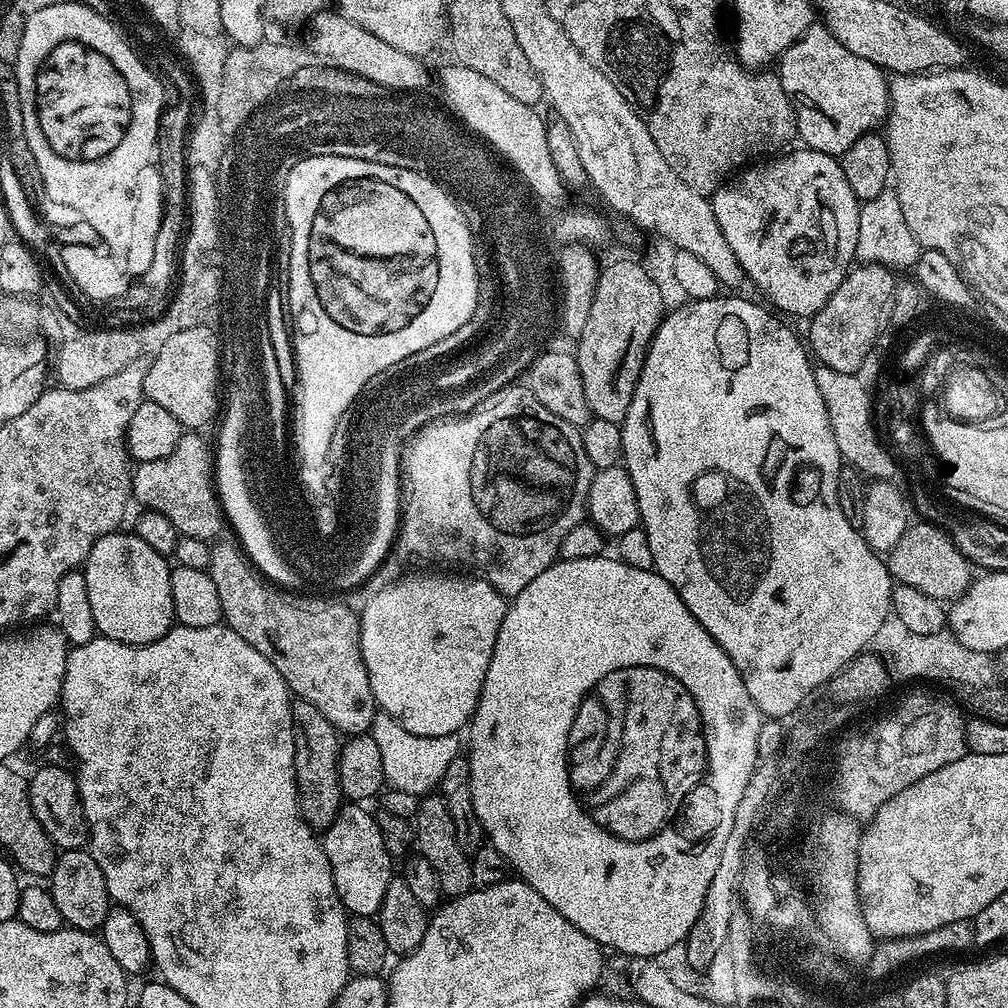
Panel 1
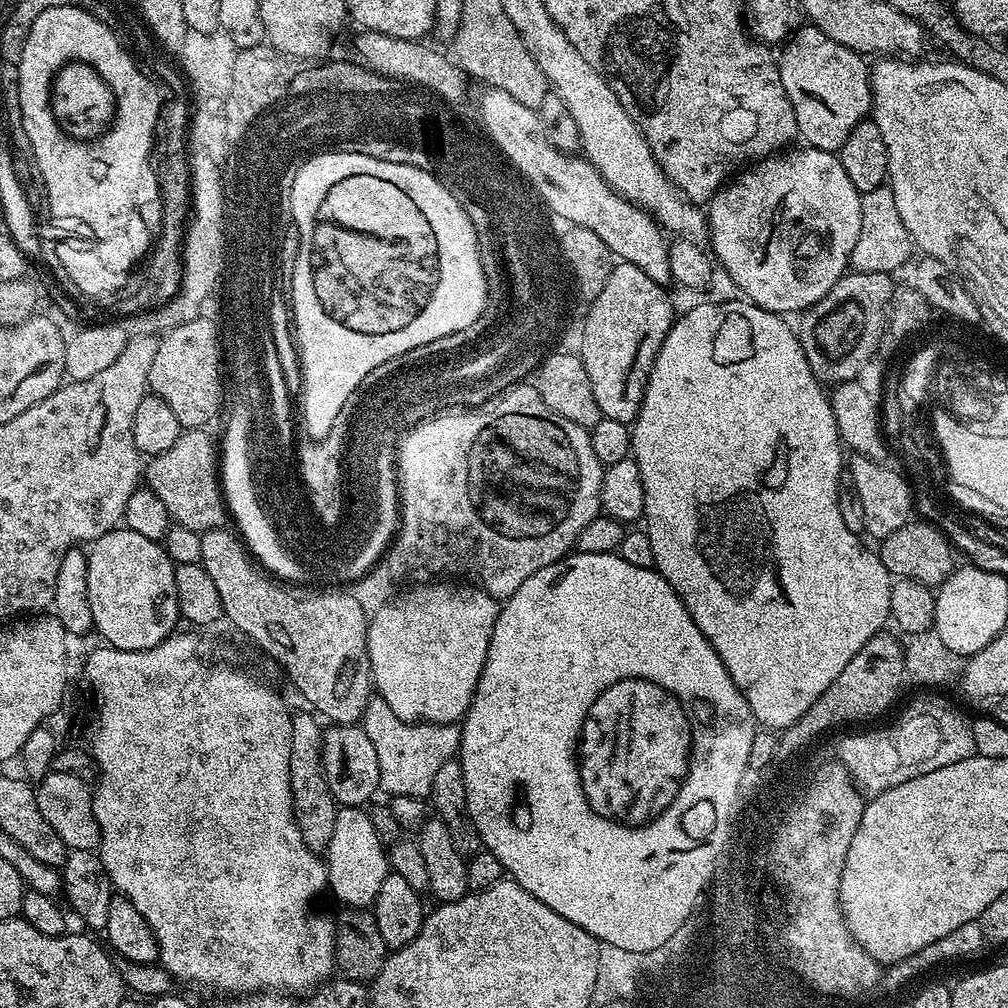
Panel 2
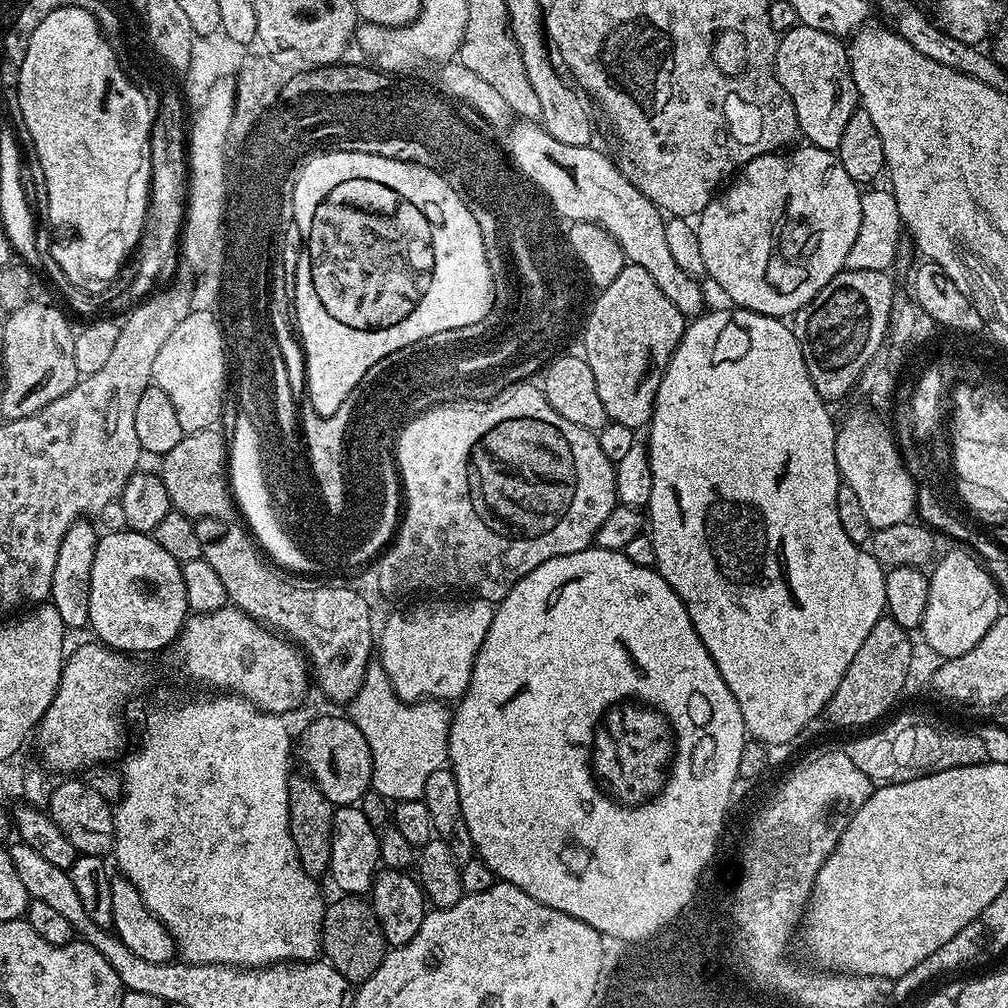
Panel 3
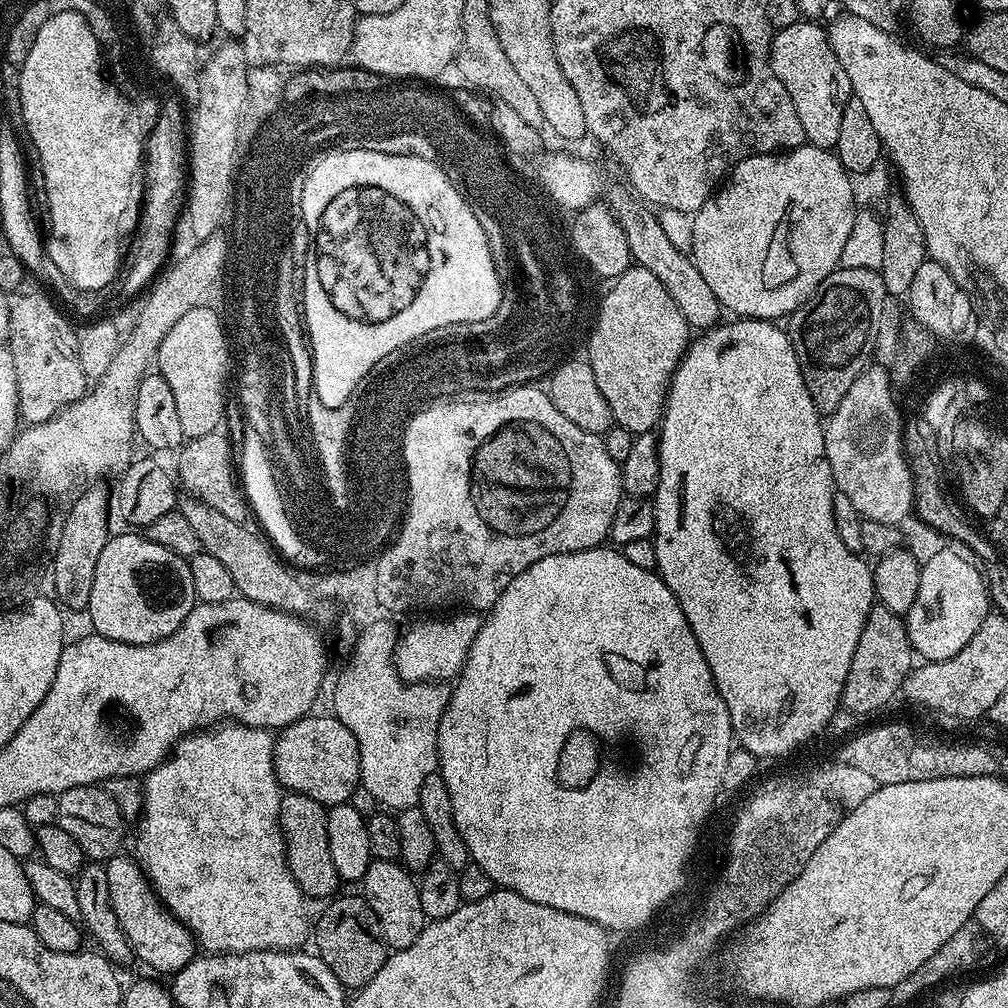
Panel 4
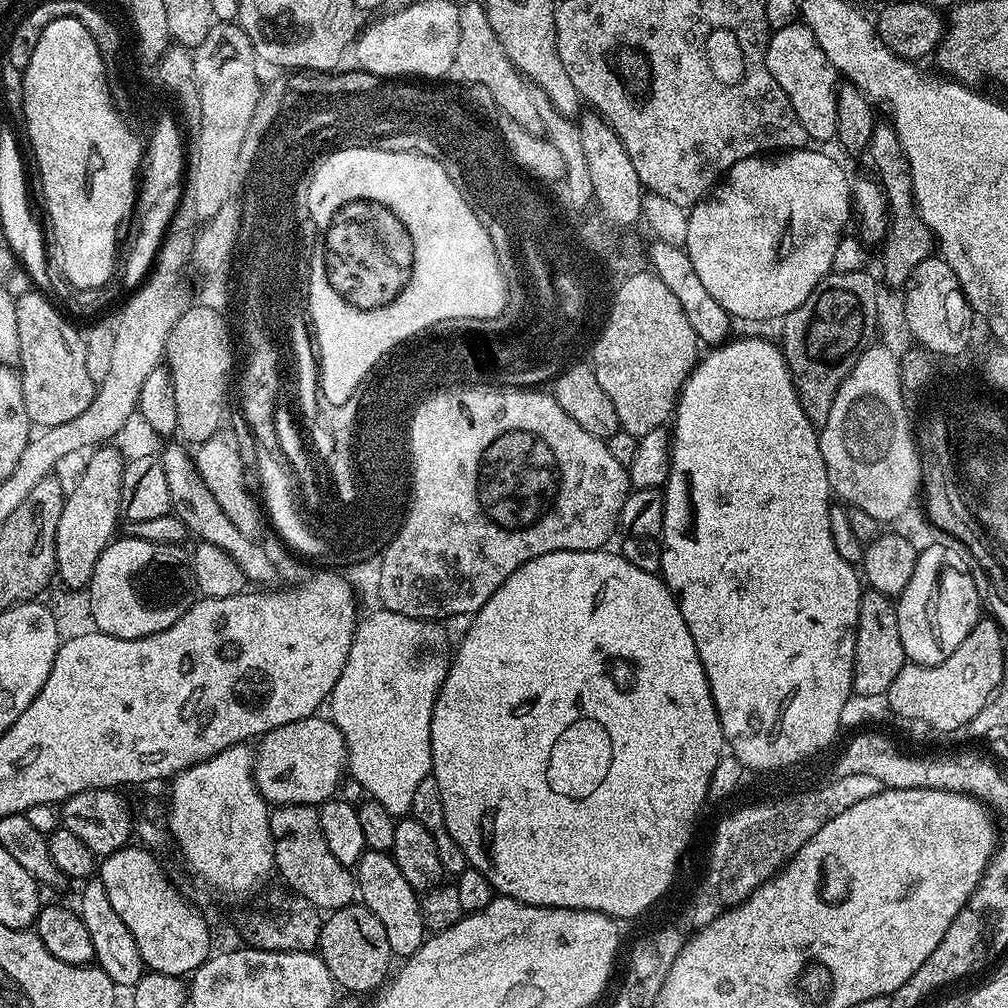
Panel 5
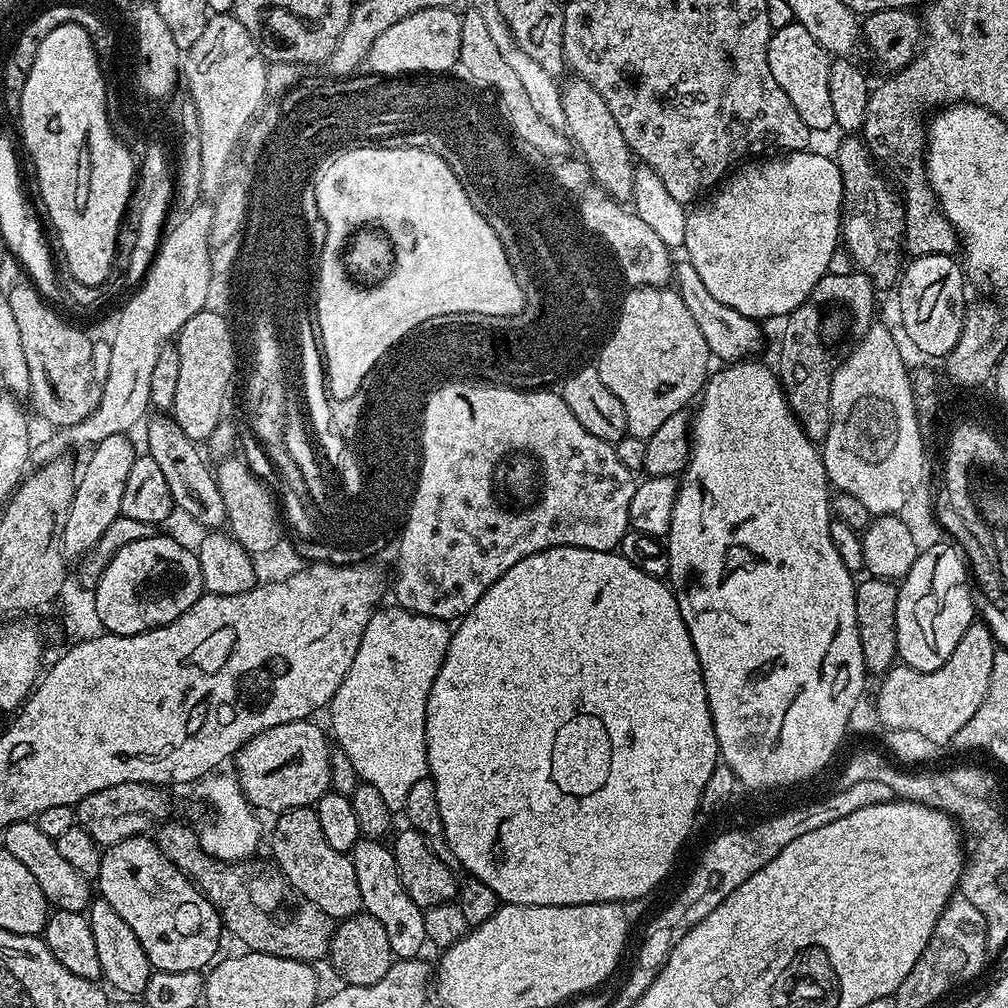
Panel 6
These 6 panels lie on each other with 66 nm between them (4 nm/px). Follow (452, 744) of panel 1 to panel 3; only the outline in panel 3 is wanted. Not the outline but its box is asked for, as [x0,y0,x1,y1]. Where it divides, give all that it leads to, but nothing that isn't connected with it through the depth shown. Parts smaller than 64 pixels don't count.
[350,663,452,802]

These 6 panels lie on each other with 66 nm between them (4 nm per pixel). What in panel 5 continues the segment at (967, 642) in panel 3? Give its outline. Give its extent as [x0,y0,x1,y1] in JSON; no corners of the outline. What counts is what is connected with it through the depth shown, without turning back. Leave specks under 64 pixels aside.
[895,544,982,666]

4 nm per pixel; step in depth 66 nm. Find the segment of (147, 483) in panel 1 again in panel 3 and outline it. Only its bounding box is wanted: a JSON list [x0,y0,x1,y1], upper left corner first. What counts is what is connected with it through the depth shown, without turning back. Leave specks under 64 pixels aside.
[158,428,237,521]

